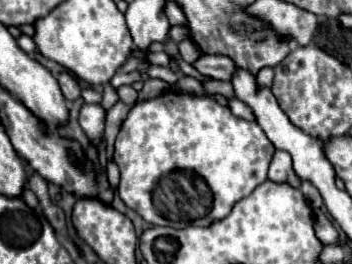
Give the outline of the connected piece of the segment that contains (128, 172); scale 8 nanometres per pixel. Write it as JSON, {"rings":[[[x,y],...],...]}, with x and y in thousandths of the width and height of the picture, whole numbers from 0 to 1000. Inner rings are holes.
{"rings":[[[469,345],[440,375],[389,383],[349,458],[327,527],[327,617],[344,640],[338,739],[349,769],[389,799],[429,852],[474,852],[520,867],[537,852],[588,860],[651,814],[656,784],[702,746],[759,678],[764,610],[781,580],[776,542],[724,458],[668,443],[651,405],[622,398],[599,367]]]}

